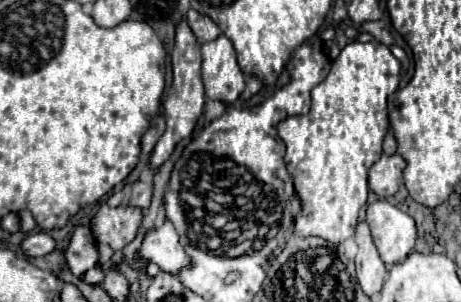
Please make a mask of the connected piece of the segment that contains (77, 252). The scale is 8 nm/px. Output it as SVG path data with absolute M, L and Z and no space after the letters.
M80 226L74 232L72 242L66 248L66 262L74 276L82 276L86 270L90 270L98 264L96 242L94 242L94 236L88 226Z

